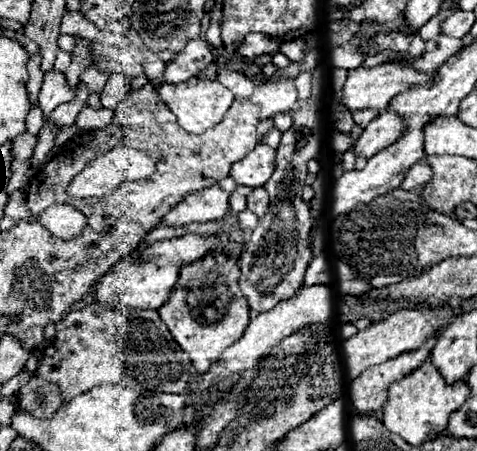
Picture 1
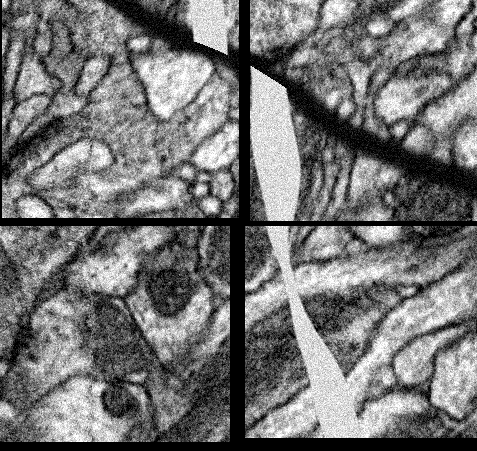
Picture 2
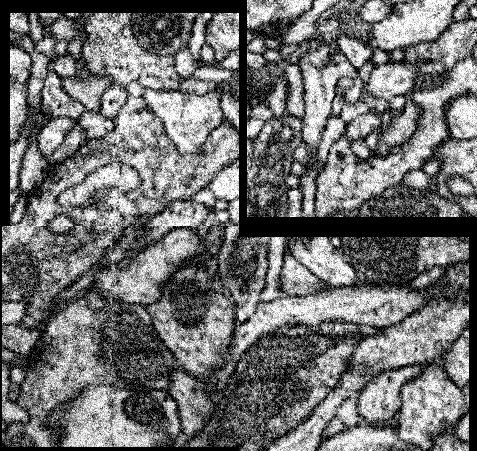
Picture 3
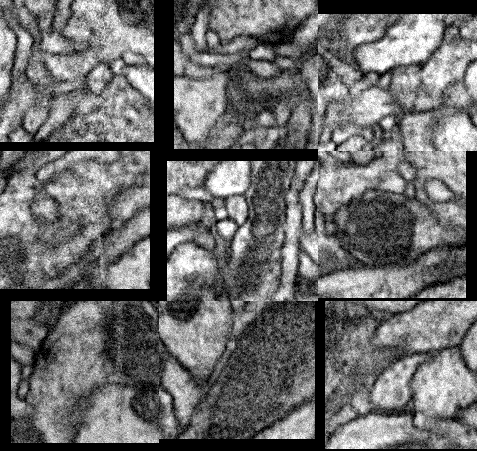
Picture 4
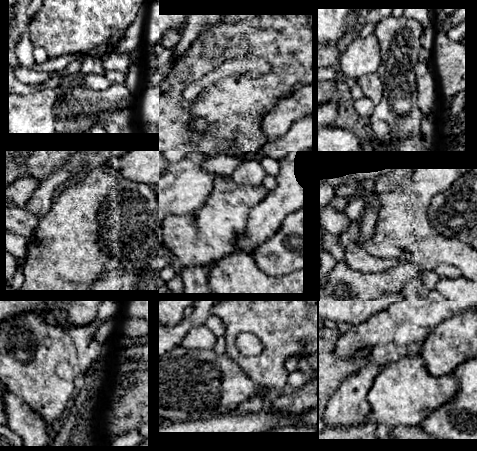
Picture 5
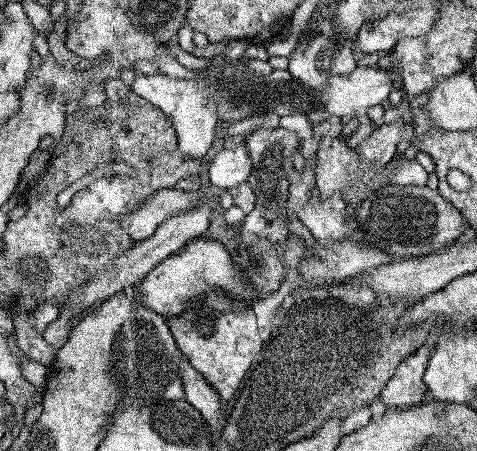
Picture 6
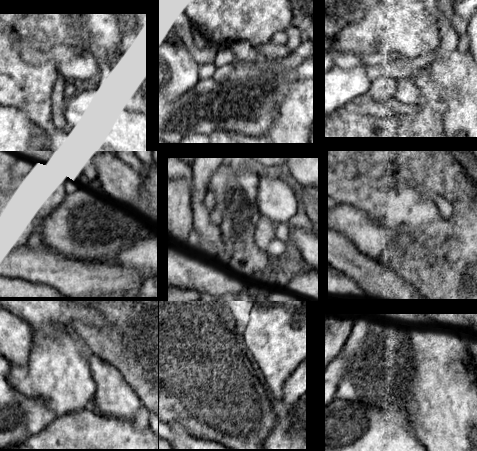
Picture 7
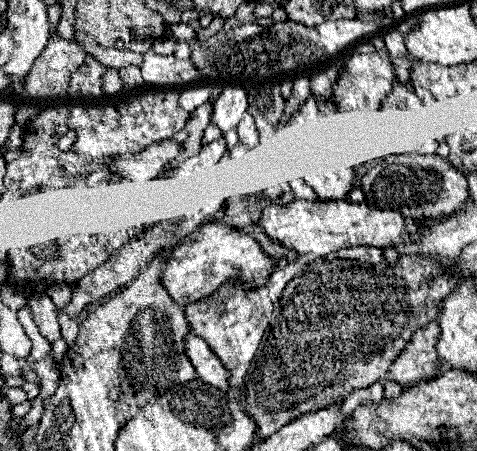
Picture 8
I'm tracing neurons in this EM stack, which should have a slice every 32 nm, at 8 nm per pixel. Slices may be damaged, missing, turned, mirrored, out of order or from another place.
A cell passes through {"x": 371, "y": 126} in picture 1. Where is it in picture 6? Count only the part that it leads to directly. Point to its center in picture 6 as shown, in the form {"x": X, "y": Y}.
{"x": 380, "y": 148}

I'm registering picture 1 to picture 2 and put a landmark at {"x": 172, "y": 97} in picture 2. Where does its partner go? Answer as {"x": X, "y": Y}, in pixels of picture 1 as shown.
{"x": 200, "y": 117}

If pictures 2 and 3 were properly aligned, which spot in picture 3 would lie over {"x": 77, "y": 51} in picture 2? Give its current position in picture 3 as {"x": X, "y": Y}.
{"x": 95, "y": 79}

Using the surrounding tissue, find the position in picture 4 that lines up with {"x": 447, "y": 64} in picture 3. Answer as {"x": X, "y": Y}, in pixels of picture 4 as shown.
{"x": 438, "y": 86}

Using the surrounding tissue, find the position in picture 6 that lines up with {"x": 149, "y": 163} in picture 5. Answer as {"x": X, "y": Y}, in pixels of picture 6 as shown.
{"x": 161, "y": 293}

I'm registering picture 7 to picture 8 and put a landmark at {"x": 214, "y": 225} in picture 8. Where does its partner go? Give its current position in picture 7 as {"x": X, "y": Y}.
{"x": 312, "y": 276}

